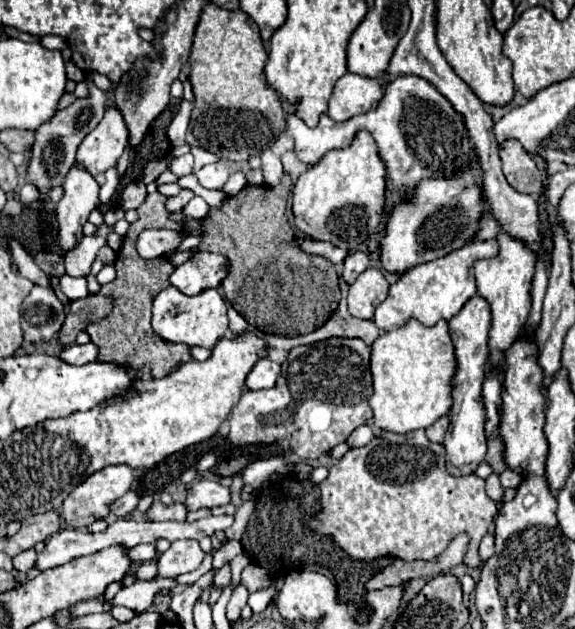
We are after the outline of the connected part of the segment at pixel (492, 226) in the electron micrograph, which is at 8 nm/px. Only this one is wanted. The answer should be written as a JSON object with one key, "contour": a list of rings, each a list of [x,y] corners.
{"contour":[[[485,209],[477,221],[477,233],[473,235],[473,241],[489,241],[495,239],[499,243],[499,253],[491,259],[477,259],[473,263],[475,279],[477,279],[477,291],[489,301],[493,323],[489,331],[489,365],[497,367],[503,359],[503,353],[515,343],[521,329],[527,323],[529,311],[531,311],[531,281],[535,275],[535,263],[539,259],[539,253],[533,251],[525,241],[511,237],[501,223],[493,217],[489,209]]]}

